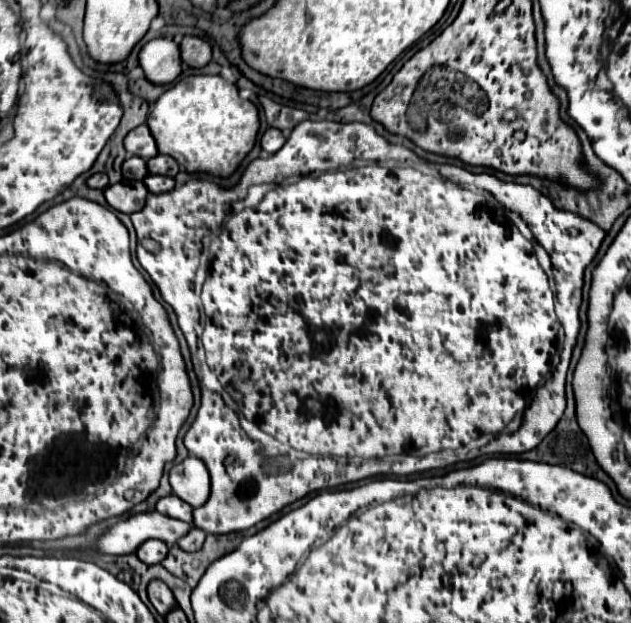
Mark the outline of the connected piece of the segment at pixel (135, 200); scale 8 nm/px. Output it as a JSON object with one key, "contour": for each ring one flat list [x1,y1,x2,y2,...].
{"contour":[[117,182,105,188,107,204,119,212,133,214,145,206,147,186,143,182]]}

